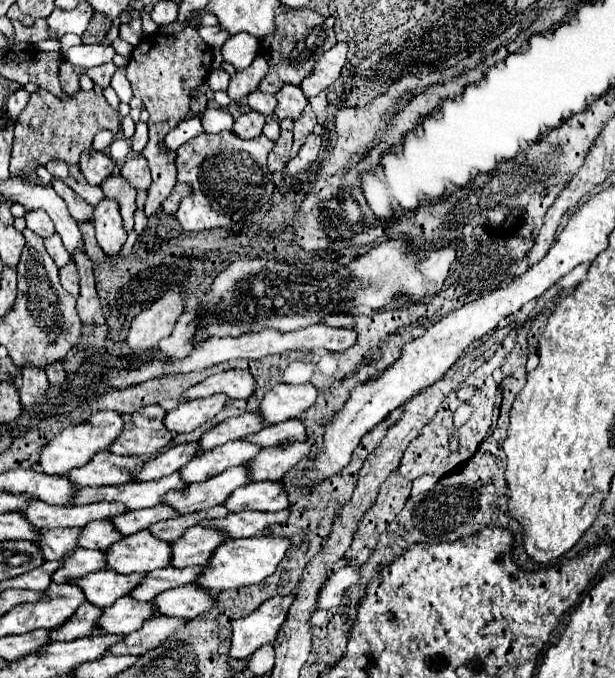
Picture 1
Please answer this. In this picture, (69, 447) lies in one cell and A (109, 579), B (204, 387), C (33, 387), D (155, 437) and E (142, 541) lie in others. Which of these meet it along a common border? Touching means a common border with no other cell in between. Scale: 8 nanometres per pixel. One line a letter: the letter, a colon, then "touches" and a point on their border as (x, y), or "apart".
A: apart
B: apart
C: apart
D: touches (116, 436)
E: apart

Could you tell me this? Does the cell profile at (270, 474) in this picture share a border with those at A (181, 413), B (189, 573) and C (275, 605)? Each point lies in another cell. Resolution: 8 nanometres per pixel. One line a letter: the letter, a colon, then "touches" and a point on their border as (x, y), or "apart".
A: apart
B: apart
C: apart

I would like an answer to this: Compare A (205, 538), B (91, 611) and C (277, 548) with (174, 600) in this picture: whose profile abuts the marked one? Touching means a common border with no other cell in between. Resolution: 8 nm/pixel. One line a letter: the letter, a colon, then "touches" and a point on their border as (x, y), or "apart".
A: apart
B: apart
C: touches (203, 587)

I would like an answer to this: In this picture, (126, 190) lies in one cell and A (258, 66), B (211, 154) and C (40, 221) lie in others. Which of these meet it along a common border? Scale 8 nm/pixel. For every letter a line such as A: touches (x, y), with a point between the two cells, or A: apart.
A: apart
B: apart
C: apart

